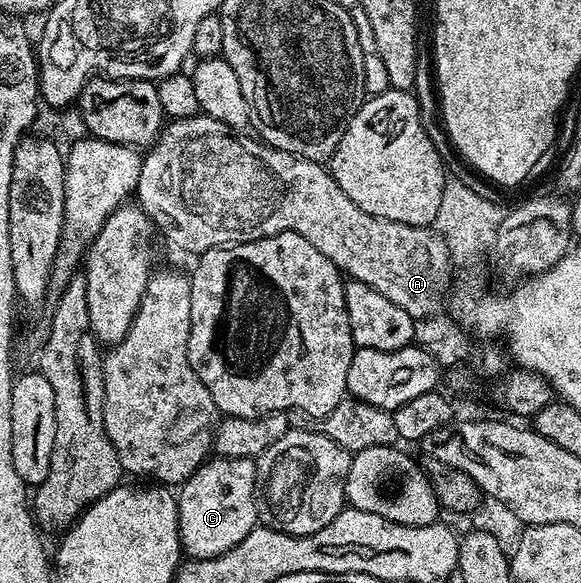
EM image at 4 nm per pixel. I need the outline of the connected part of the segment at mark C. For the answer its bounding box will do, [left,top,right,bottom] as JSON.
[176,456,258,560]

